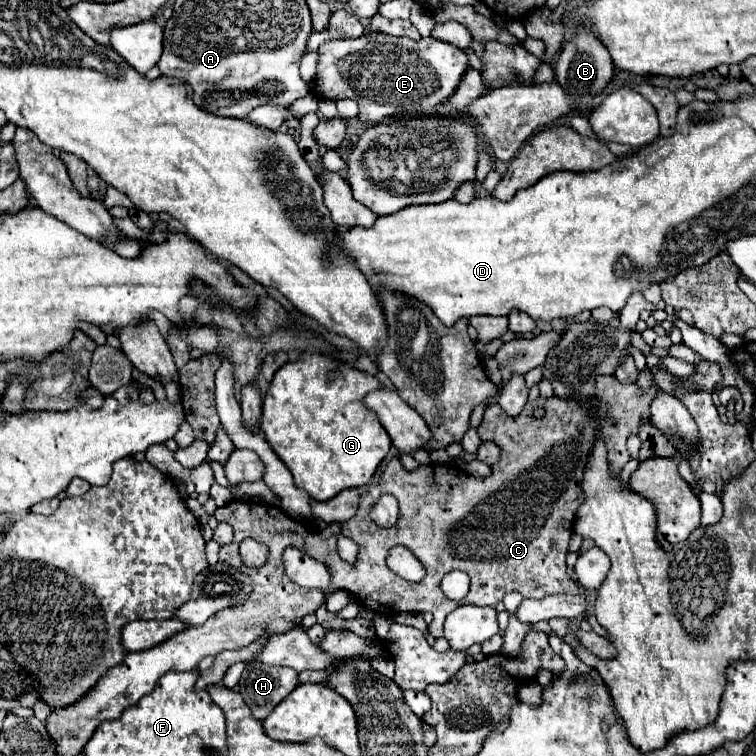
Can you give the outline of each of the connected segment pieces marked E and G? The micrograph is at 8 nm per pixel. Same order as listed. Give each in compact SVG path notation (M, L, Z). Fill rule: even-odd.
M367 32L357 40L331 40L319 46L313 96L317 100L351 98L359 104L359 122L375 126L397 114L423 114L443 104L469 68L461 48L433 36L411 40Z
M305 352L299 360L287 362L275 372L263 396L261 432L291 470L295 486L305 488L313 500L329 500L339 490L367 484L391 446L391 438L385 434L377 414L361 402L367 390L381 386L379 380L345 366L343 374L329 382L327 370L331 370L331 364L331 358Z

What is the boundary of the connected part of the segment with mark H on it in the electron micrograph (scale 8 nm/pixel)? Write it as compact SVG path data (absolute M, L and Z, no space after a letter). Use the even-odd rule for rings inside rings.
M259 660L247 662L239 680L241 696L251 708L253 716L259 720L265 720L271 710L295 690L297 684L299 682L295 670L267 666Z

